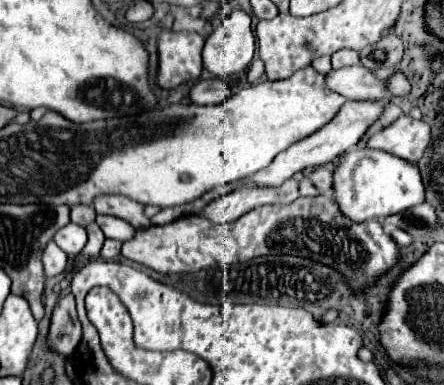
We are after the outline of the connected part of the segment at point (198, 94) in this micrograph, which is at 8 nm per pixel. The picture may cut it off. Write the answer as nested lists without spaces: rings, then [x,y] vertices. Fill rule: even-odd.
[[[200,79],[192,89],[190,89],[190,99],[196,105],[220,105],[232,95],[230,87],[222,79]]]

